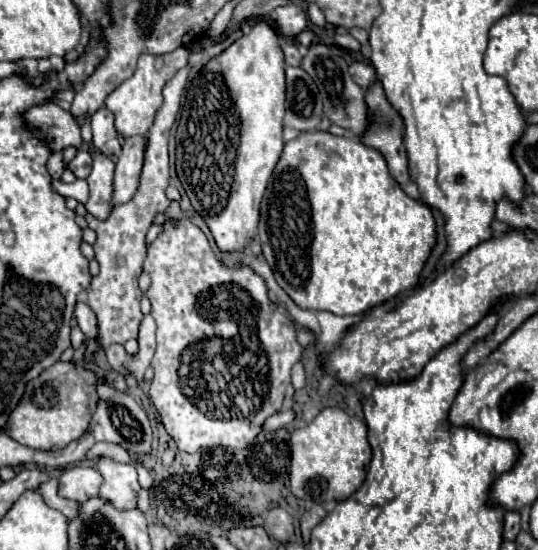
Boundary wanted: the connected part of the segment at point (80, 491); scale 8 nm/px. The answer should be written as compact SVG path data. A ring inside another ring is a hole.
M76 465L66 469L60 475L60 489L58 495L84 503L92 497L98 497L98 489L102 485L102 475L94 469L94 467L86 467L86 465Z

